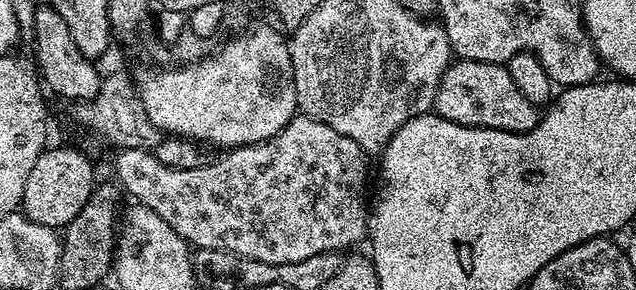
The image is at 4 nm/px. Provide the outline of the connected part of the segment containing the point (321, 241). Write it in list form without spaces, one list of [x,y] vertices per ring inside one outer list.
[[[296,113],[295,117],[289,120],[289,124],[285,124],[285,128],[281,132],[277,132],[271,138],[266,138],[264,142],[254,142],[252,146],[234,147],[230,152],[224,153],[227,154],[224,158],[219,158],[216,162],[215,159],[208,161],[207,165],[201,168],[189,168],[188,170],[169,168],[156,160],[154,153],[147,148],[120,149],[116,154],[119,154],[115,158],[115,170],[119,173],[120,183],[118,182],[118,185],[124,191],[127,189],[135,197],[134,201],[138,205],[157,212],[157,216],[161,216],[161,220],[165,220],[165,224],[169,224],[169,228],[173,228],[173,232],[177,232],[184,242],[201,250],[224,250],[230,254],[236,254],[244,260],[276,266],[277,264],[297,264],[297,260],[309,260],[309,256],[317,256],[318,254],[343,252],[346,246],[351,246],[354,242],[361,241],[362,238],[364,241],[369,234],[368,159],[362,148],[353,140],[349,140],[349,136],[341,136],[341,132],[333,132],[333,128],[329,128],[329,124],[321,124],[301,113]]]

